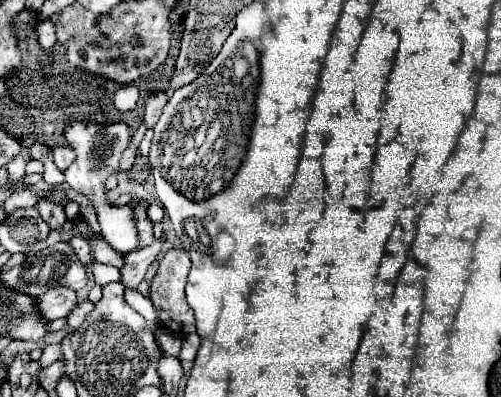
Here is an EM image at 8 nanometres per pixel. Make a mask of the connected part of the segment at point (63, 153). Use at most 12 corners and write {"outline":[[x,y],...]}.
{"outline":[[55,147],[55,165],[65,171],[73,161],[73,153],[67,147]]}

